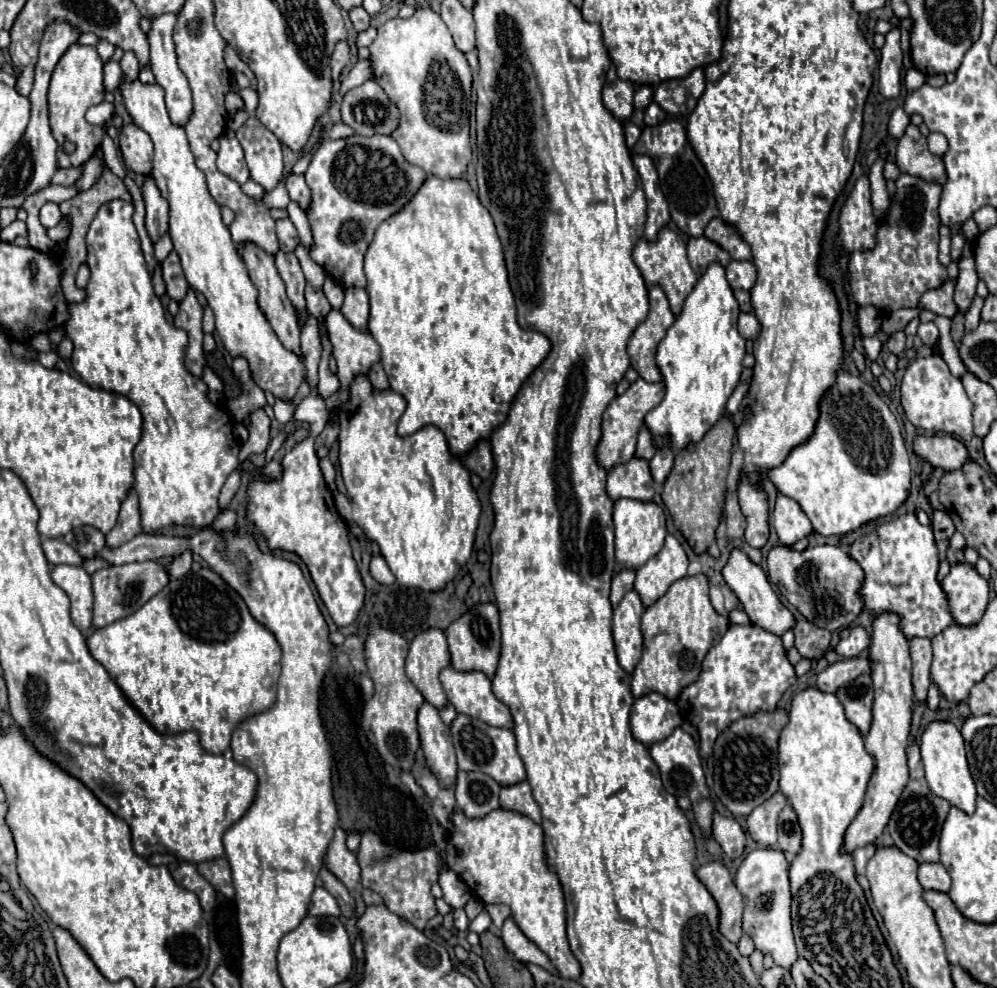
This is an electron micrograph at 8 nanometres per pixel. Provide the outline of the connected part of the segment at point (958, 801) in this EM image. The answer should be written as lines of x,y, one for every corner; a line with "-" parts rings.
934,721
928,725
928,729
922,735
920,743
920,753
922,753
922,763
926,771
926,781
930,791
936,797
946,799
952,807
962,809
966,815
972,815
976,809
976,785
968,769
966,761
966,749
964,749
964,739
960,731
950,723
950,721

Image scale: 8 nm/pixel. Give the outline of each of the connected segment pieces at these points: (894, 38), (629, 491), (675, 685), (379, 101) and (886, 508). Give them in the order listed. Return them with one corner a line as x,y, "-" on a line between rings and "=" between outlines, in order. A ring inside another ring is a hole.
900,27
886,35
886,43
880,51
878,64
878,89
884,97
896,99
900,95
902,71
902,51
900,51
=
634,457
628,463
614,467
608,473
606,491
612,501
618,501
618,499
652,501
656,487
648,469
648,461
=
704,575
684,577
672,583
668,593
642,615
644,653
632,673
632,695
638,699
648,695
648,691
656,691
676,701
680,691
698,679
704,655
728,627
728,617
718,615
710,603
708,579
=
374,79
350,89
344,95
340,113
342,121
364,137
392,135
392,131
400,125
398,107
=
840,371
836,385
822,397
820,419
814,435
806,443
794,447
780,467
770,469
768,479
776,485
780,495
786,495
800,505
800,509
812,521
814,533
824,537
846,535
868,521
892,515
908,499
910,461
900,425
876,389
868,383
862,383
858,377

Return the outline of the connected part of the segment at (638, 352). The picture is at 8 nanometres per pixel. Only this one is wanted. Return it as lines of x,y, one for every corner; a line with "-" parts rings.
650,287
650,313
646,321
638,325
628,343
630,365
648,383
658,383
662,379
654,355
658,343
664,339
672,323
674,323
674,313
670,311
664,291
660,287

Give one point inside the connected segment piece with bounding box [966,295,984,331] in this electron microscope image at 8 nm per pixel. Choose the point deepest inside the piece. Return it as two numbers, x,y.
973,316

